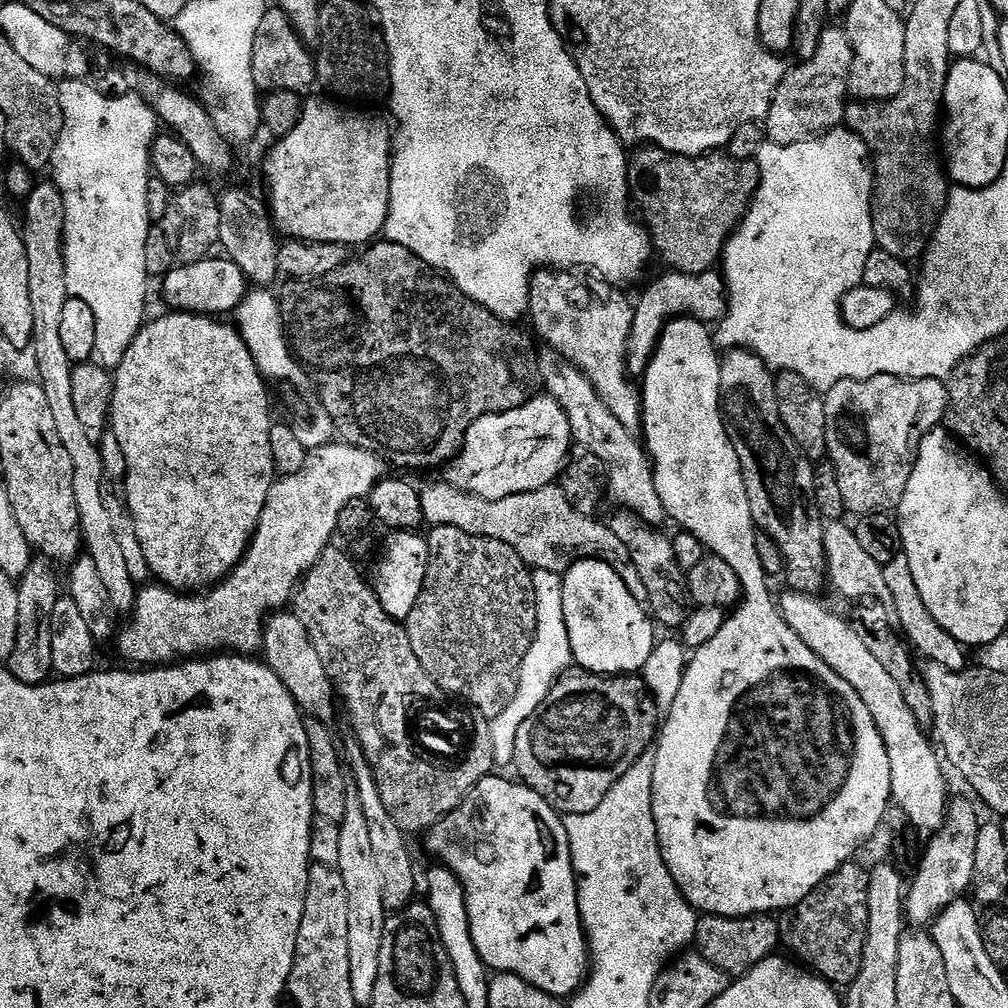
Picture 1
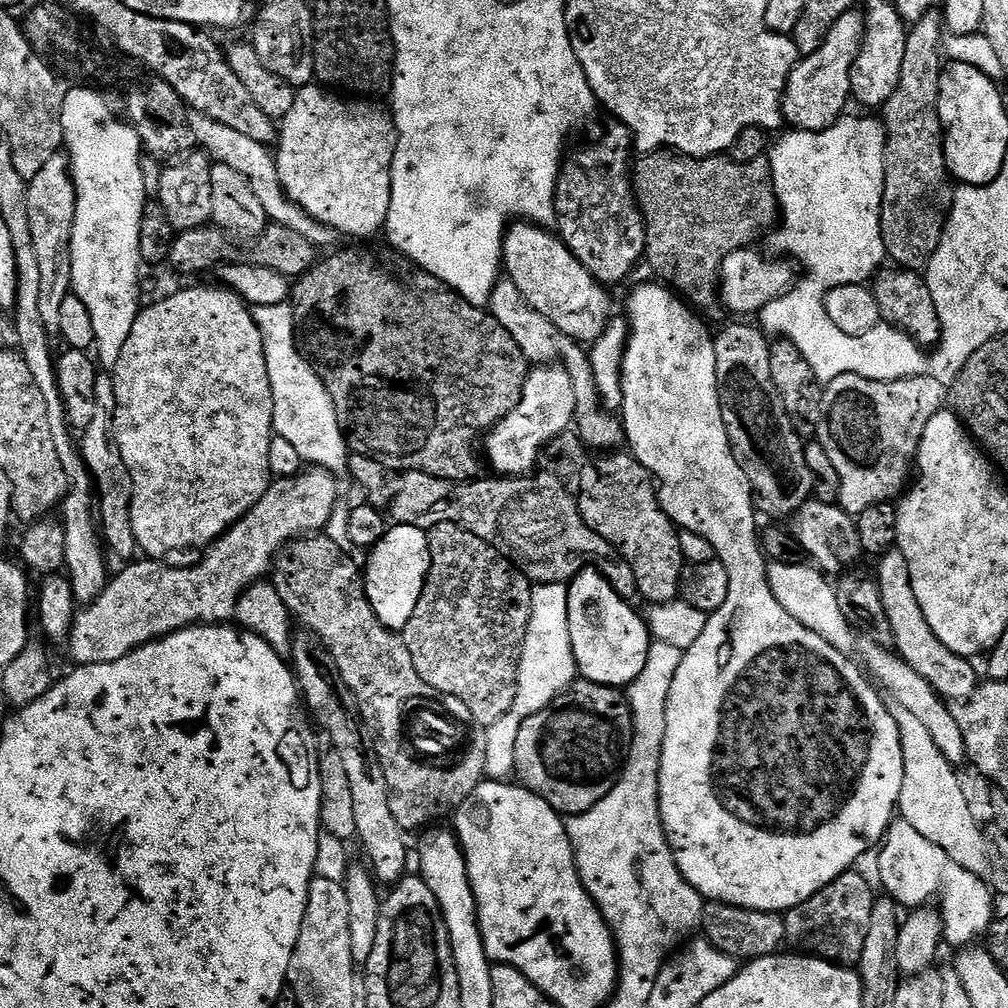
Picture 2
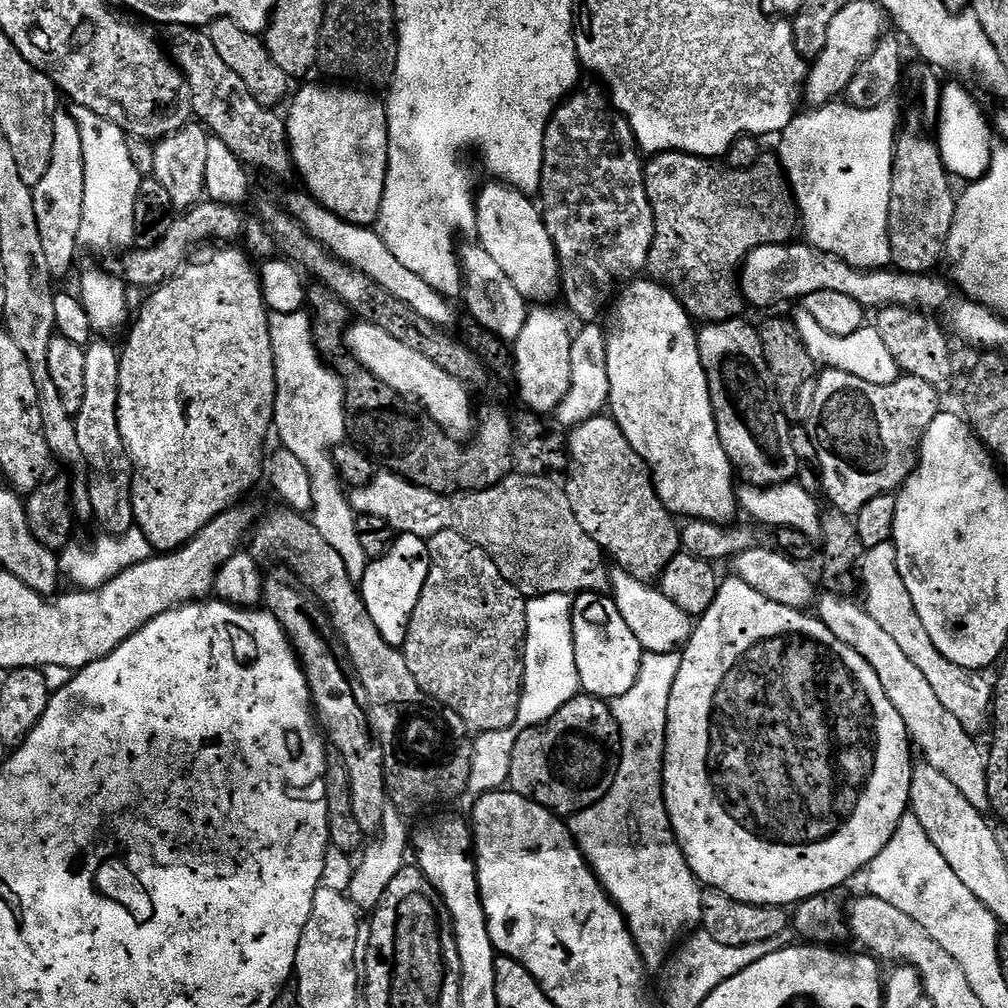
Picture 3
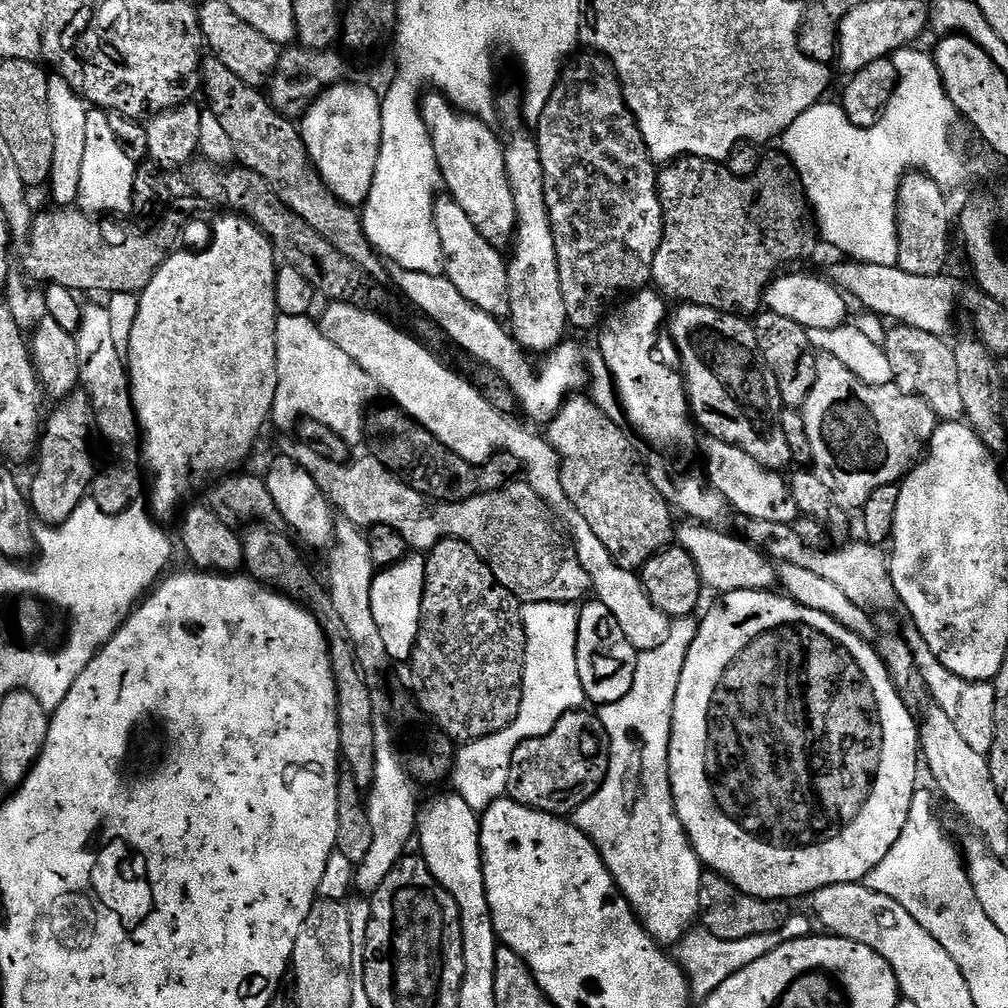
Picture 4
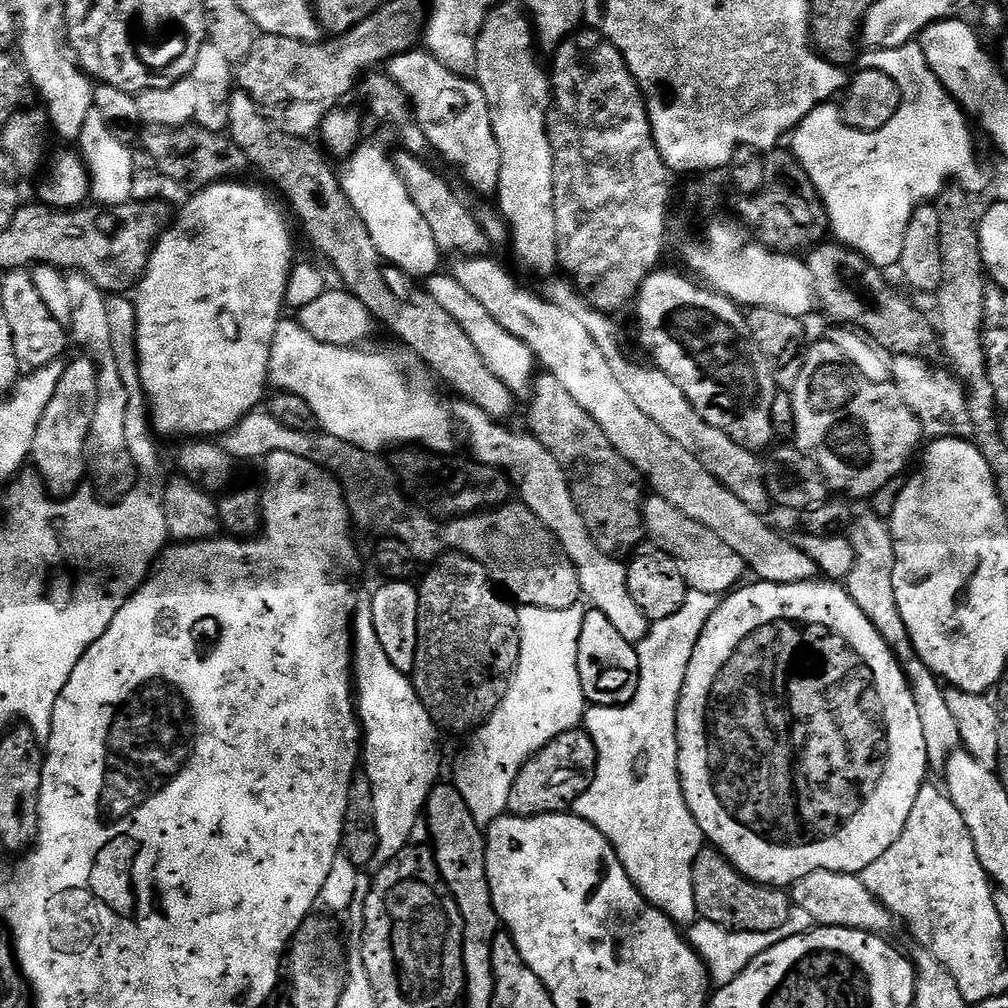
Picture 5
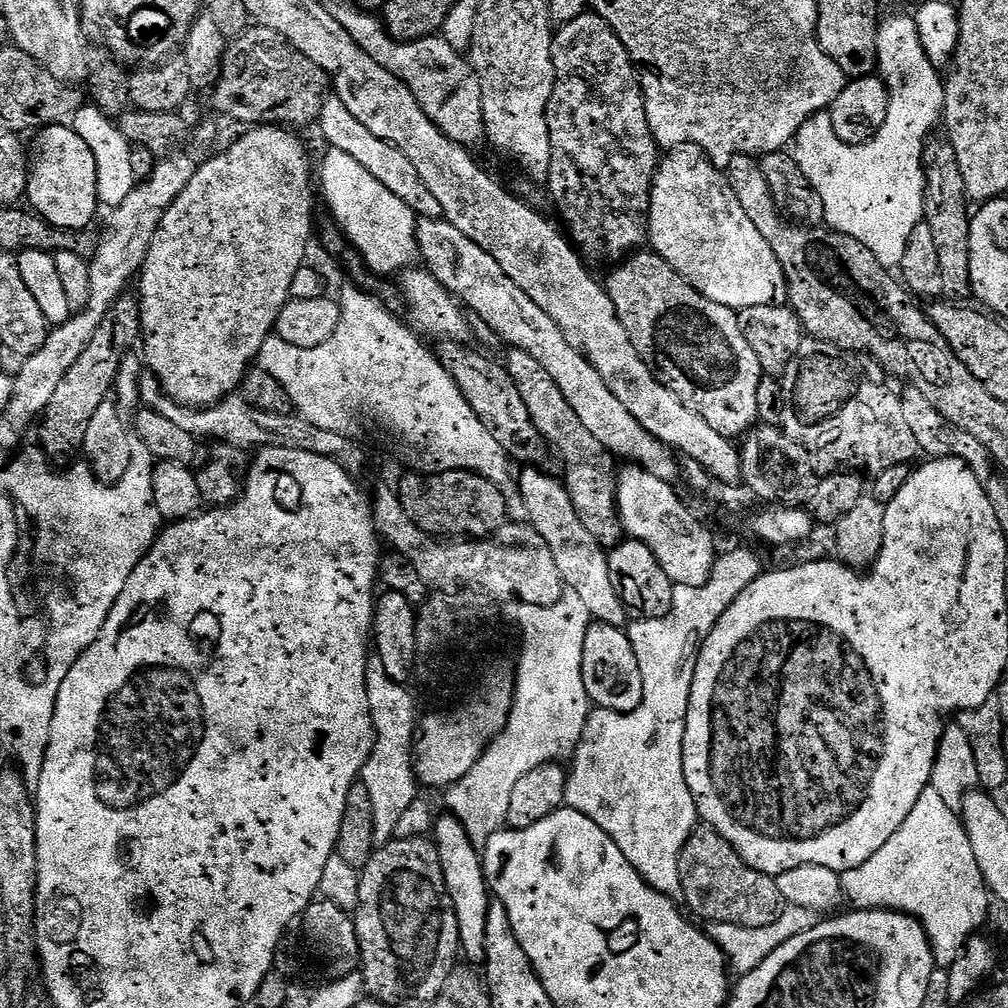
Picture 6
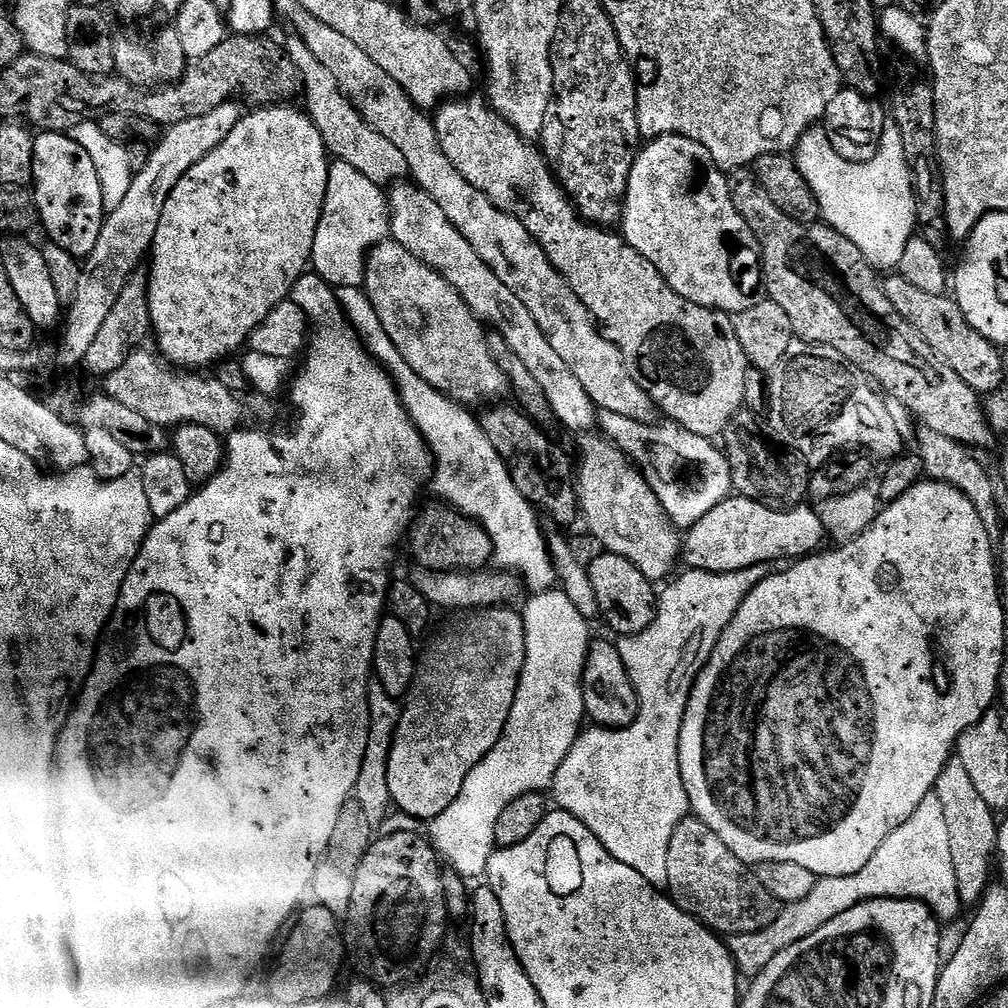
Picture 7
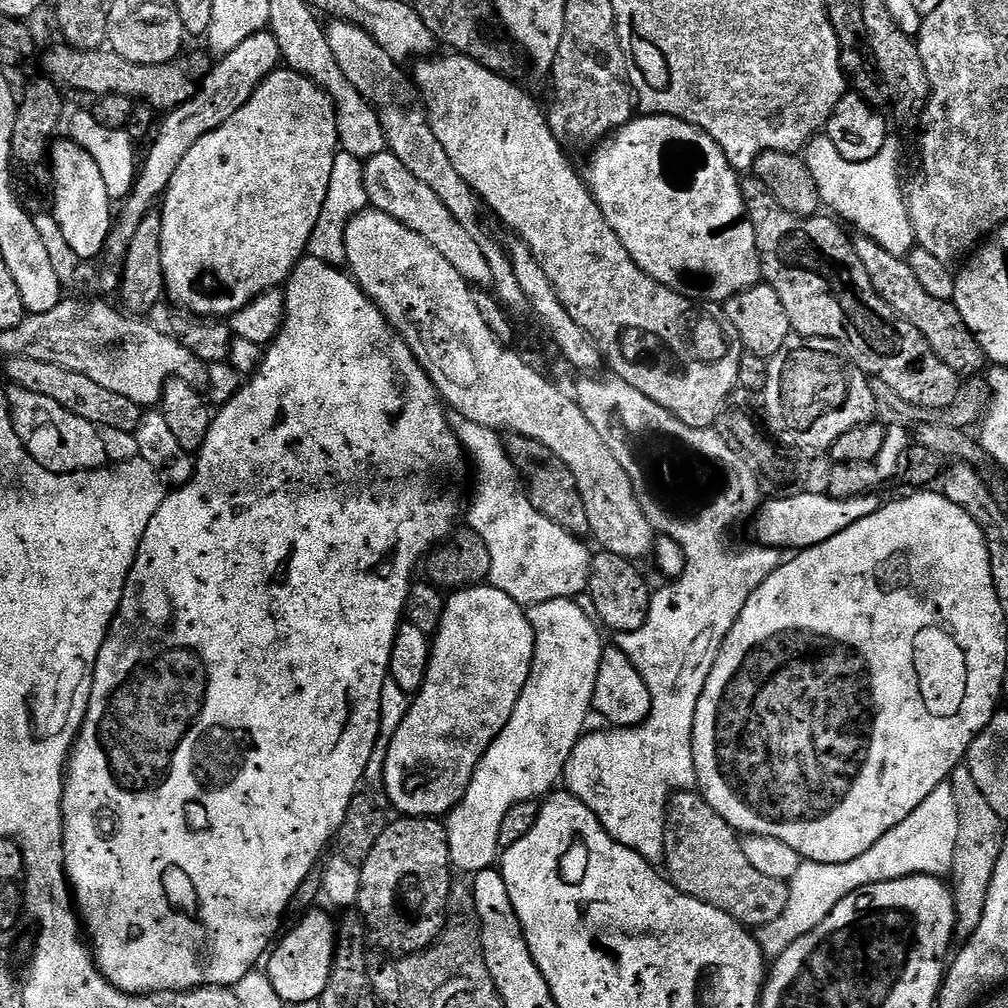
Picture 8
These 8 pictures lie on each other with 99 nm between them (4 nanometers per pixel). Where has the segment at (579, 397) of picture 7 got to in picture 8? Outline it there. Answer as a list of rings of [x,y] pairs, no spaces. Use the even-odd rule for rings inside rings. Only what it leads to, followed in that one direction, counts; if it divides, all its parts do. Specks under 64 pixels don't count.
[[[386,150],[367,160],[364,164],[364,185],[369,205],[375,211],[390,214],[390,218],[402,222],[402,226],[422,234],[422,238],[426,238],[426,242],[430,242],[430,246],[434,246],[434,250],[438,250],[438,254],[442,254],[442,258],[446,258],[446,262],[450,262],[450,266],[454,266],[469,285],[491,285],[490,262],[486,262],[486,254],[482,254],[481,241],[468,233],[471,232],[469,225],[458,222],[458,218],[446,210],[442,198],[438,198],[426,182],[418,182],[418,178],[414,178],[414,174],[398,162],[396,155]]]

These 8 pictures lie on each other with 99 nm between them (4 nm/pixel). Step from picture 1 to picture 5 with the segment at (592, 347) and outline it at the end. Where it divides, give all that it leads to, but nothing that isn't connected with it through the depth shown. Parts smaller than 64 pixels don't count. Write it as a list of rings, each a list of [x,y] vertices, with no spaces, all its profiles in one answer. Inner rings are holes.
[[[413,50],[395,56],[386,65],[386,75],[406,94],[412,106],[414,119],[422,134],[428,139],[429,149],[437,152],[452,168],[460,171],[460,176],[476,192],[495,193],[496,183],[502,170],[502,154],[498,151],[498,138],[494,138],[494,126],[490,122],[490,106],[486,94],[476,85],[475,79],[451,72],[440,60],[427,50]]]

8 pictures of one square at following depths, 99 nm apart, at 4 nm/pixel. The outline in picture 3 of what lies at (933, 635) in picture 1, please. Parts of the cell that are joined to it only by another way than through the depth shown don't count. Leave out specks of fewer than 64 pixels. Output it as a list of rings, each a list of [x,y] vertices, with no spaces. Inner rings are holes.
[[[889,542],[867,549],[859,564],[858,580],[862,585],[862,592],[864,588],[862,603],[864,609],[870,614],[870,618],[874,618],[874,622],[878,622],[878,626],[882,626],[882,630],[886,630],[886,634],[890,634],[890,638],[894,638],[894,643],[906,654],[906,658],[910,658],[910,662],[914,662],[914,666],[918,666],[918,670],[922,670],[922,675],[926,678],[926,682],[930,682],[934,694],[938,694],[938,700],[942,702],[942,706],[946,706],[946,710],[950,710],[950,714],[954,714],[954,718],[958,718],[958,722],[962,722],[962,730],[966,730],[974,738],[979,737],[979,732],[984,727],[985,731],[990,724],[994,688],[989,677],[987,680],[984,677],[987,675],[983,671],[962,667],[955,659],[948,660],[947,654],[944,653],[947,651],[941,645],[936,644],[934,638],[930,638],[930,630],[926,630],[926,622],[922,622],[918,610],[914,606],[914,598],[910,596],[910,590],[906,590],[906,582],[902,578],[902,574],[898,572],[898,554],[895,544]]]

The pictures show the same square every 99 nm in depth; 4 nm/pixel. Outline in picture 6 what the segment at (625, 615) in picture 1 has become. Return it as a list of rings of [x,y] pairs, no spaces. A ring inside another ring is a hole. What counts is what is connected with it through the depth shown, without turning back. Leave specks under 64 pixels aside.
[[[593,622],[586,630],[586,642],[582,642],[582,678],[586,686],[589,701],[596,708],[605,708],[611,712],[633,712],[642,702],[642,670],[638,670],[638,654],[630,642],[624,628],[615,628],[609,624]]]

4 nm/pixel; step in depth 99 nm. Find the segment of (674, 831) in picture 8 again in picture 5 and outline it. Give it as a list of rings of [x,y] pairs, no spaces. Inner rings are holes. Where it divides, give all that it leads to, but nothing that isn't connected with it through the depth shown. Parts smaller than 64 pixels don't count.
[[[711,846],[701,848],[698,858],[694,858],[692,881],[697,917],[726,930],[734,930],[737,934],[778,930],[778,926],[786,926],[786,918],[790,918],[794,907],[794,901],[785,889],[748,880],[719,850]]]

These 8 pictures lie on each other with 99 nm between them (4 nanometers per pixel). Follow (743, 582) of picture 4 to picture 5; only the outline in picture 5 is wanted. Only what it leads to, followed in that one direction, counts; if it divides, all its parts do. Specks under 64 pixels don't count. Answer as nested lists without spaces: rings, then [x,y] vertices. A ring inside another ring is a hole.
[[[649,495],[644,501],[644,531],[647,539],[661,548],[666,554],[670,554],[678,562],[682,570],[682,578],[688,584],[689,589],[702,594],[720,598],[733,591],[746,576],[746,565],[718,534],[706,530],[698,522],[686,518],[682,510],[670,506],[664,496]]]

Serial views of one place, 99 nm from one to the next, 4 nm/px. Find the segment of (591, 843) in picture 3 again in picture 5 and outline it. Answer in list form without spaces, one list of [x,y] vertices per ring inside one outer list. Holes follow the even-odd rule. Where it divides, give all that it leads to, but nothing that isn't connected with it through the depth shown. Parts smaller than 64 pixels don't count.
[[[689,591],[678,614],[670,614],[670,618],[655,621],[649,627],[646,638],[636,645],[640,677],[638,690],[632,701],[618,708],[592,706],[585,711],[582,728],[596,747],[596,777],[571,806],[575,816],[590,822],[590,826],[594,826],[603,834],[606,842],[610,842],[638,891],[678,926],[693,924],[698,919],[694,902],[692,863],[694,858],[698,858],[706,841],[698,822],[694,822],[694,816],[686,806],[678,774],[676,711],[682,686],[686,682],[686,670],[694,654],[694,646],[698,646],[698,638],[706,622],[710,622],[710,614],[714,614],[717,603],[717,597]]]

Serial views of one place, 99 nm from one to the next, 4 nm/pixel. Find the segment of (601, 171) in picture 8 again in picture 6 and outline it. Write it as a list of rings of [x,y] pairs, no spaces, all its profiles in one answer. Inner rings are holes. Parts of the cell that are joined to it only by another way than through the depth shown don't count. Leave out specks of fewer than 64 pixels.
[[[682,144],[661,159],[650,194],[648,240],[651,251],[661,256],[690,287],[710,298],[710,302],[737,310],[789,303],[788,279],[774,250],[770,250],[770,242],[766,242],[766,238],[758,234],[758,226],[746,218],[746,210],[742,210],[738,198],[734,198],[734,190],[730,190],[727,175],[697,144]]]

